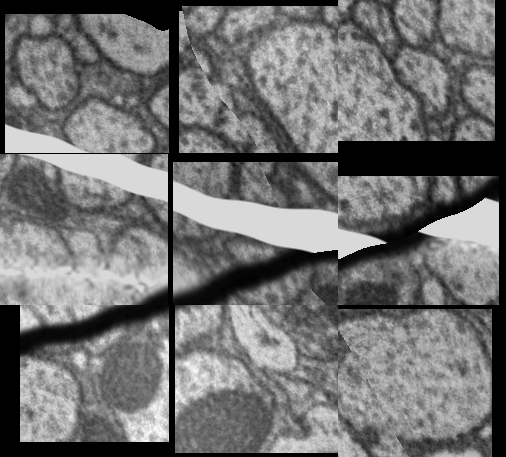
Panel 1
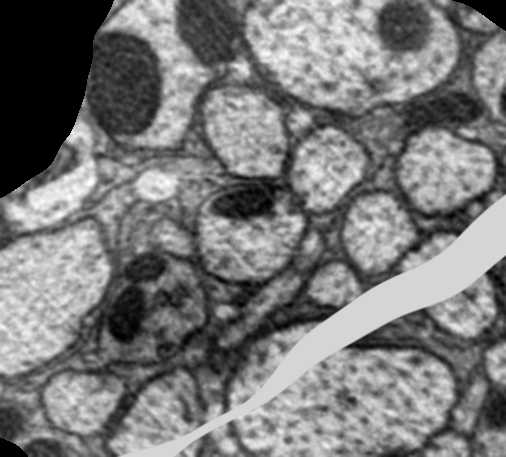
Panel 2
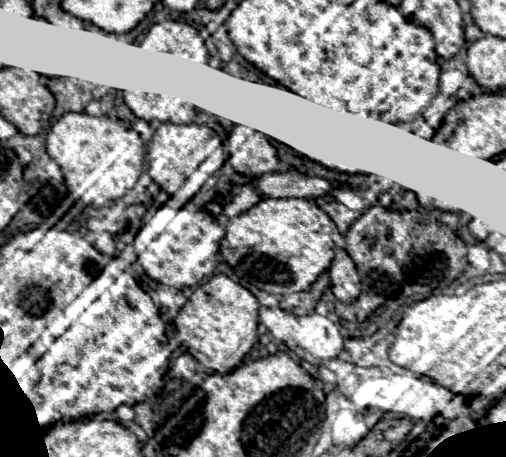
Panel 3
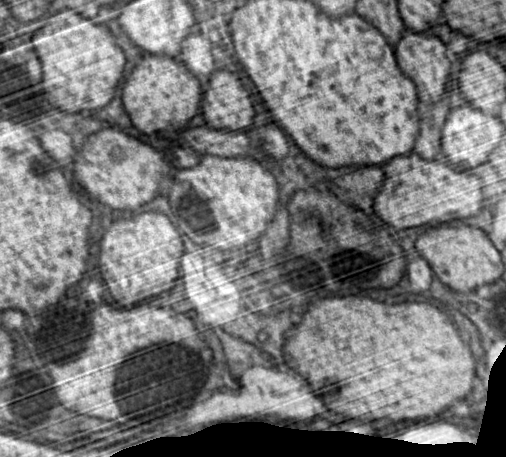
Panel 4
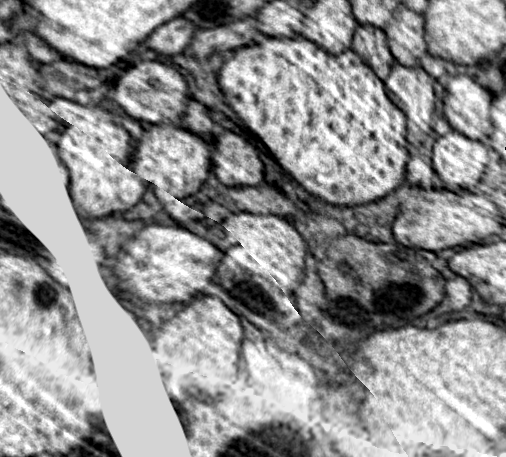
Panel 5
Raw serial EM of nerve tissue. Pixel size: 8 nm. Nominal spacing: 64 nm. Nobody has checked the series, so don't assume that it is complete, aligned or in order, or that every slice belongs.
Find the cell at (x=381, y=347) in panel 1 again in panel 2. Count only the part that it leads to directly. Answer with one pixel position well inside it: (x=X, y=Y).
(x=18, y=317)

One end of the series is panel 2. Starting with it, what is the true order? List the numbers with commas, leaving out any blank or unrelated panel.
2, 3, 5, 1, 4

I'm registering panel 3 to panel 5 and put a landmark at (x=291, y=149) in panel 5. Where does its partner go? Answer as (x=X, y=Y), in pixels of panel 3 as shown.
(x=314, y=87)

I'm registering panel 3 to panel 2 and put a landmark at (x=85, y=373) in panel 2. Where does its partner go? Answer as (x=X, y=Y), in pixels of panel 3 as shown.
(x=496, y=250)

